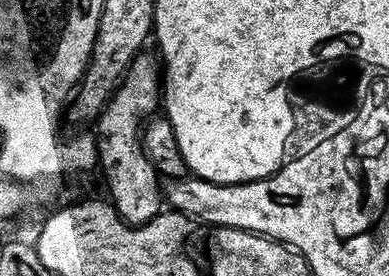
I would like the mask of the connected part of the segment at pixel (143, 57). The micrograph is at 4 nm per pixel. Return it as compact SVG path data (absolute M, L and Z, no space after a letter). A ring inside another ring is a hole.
M142 50L137 53L121 85L113 91L109 105L95 121L97 159L99 169L105 175L105 184L109 187L108 199L128 224L146 224L163 211L163 188L159 183L159 173L141 146L143 125L156 113L153 111L163 97L163 68L158 57L150 52Z

